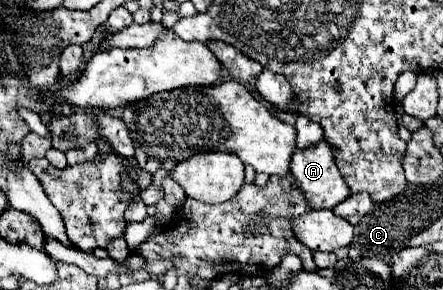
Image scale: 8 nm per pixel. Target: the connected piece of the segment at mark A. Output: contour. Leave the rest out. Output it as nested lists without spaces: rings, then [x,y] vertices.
[[[321,141],[319,145],[303,151],[295,149],[295,153],[291,155],[291,175],[293,175],[293,187],[305,193],[305,199],[311,209],[333,209],[337,203],[345,201],[347,195],[351,195],[339,169],[335,167],[333,147],[327,141]]]

